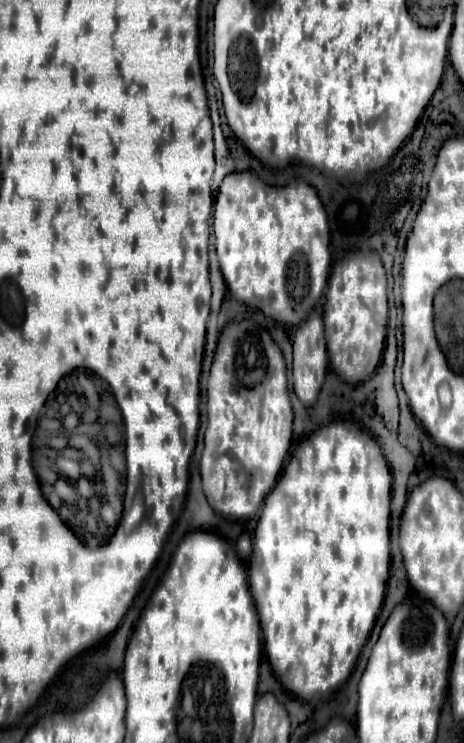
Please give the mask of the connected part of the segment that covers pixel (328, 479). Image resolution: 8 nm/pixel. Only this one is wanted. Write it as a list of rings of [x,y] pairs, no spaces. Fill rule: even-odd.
[[[344,421],[344,423],[322,425],[320,429],[316,429],[308,437],[304,437],[302,443],[298,443],[292,459],[288,461],[282,477],[278,479],[274,489],[264,499],[262,515],[256,523],[256,531],[252,537],[252,557],[250,557],[248,581],[250,581],[250,591],[254,597],[256,609],[258,609],[260,625],[264,631],[264,649],[266,649],[268,661],[270,661],[276,677],[282,681],[282,685],[286,689],[294,691],[304,701],[318,703],[318,701],[322,701],[322,697],[330,695],[340,685],[344,685],[344,681],[348,679],[348,675],[354,669],[354,663],[362,651],[362,645],[364,645],[368,633],[374,627],[376,615],[378,615],[382,599],[384,599],[388,567],[390,567],[390,487],[392,487],[392,475],[390,475],[390,469],[388,469],[388,463],[384,459],[380,445],[360,425],[356,425],[352,421]]]

